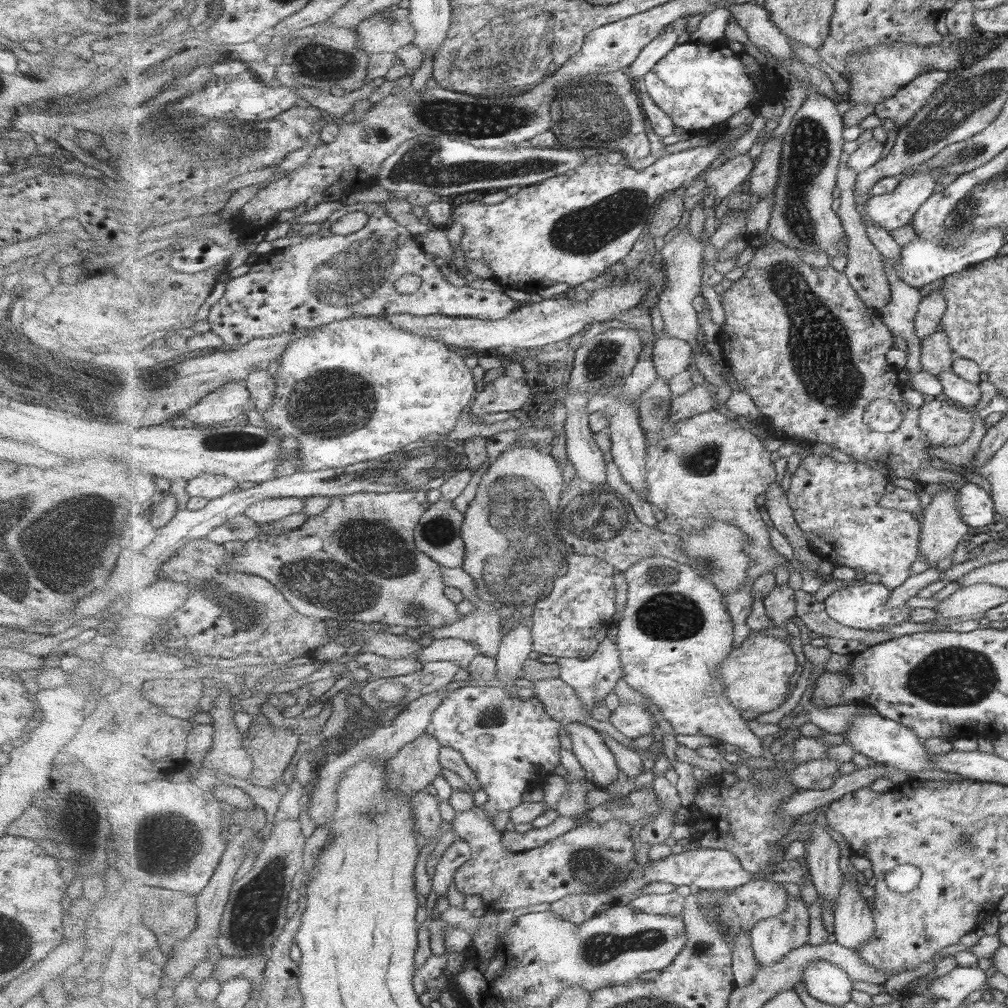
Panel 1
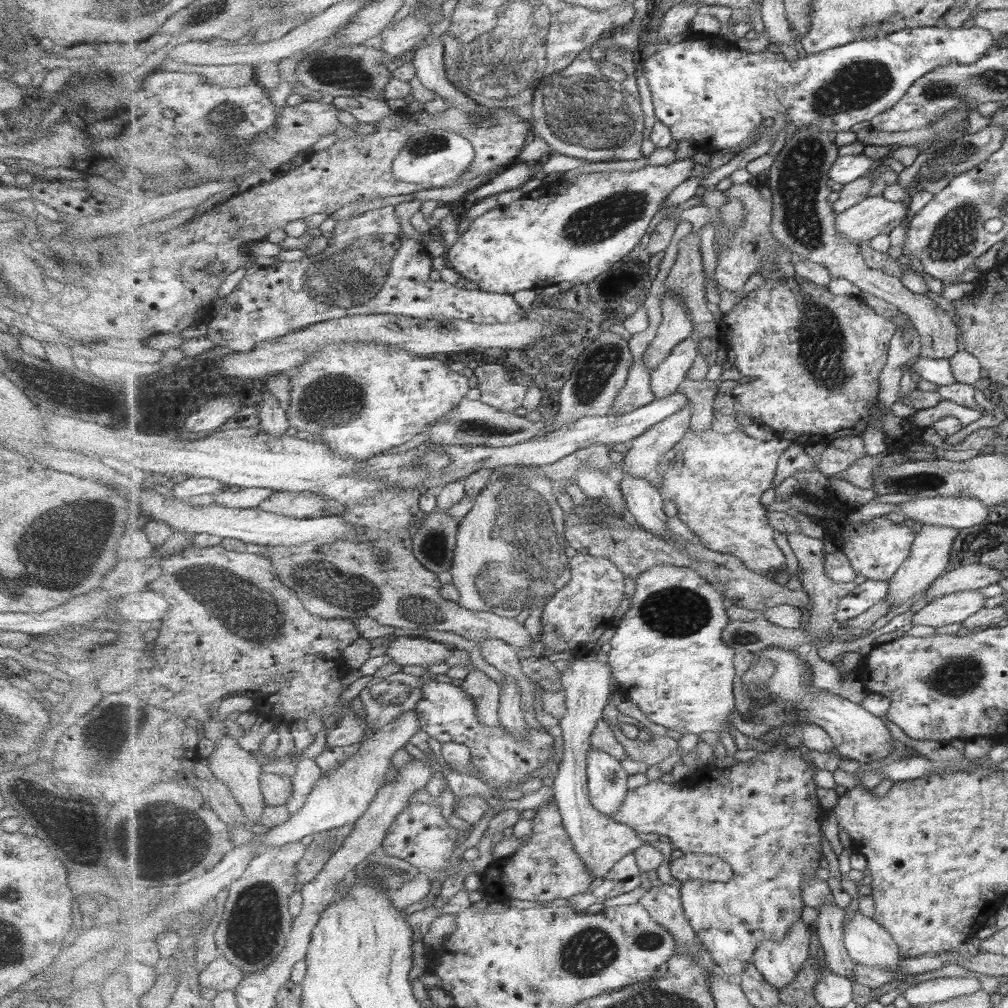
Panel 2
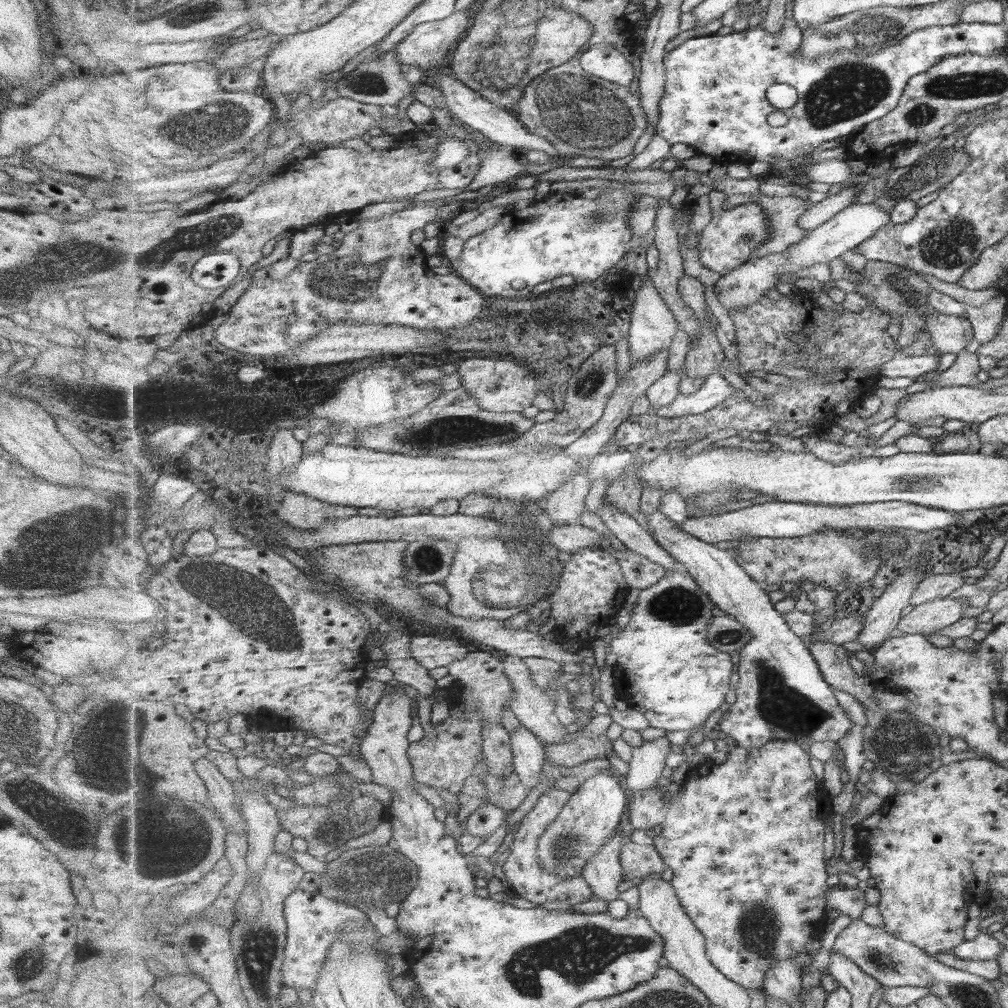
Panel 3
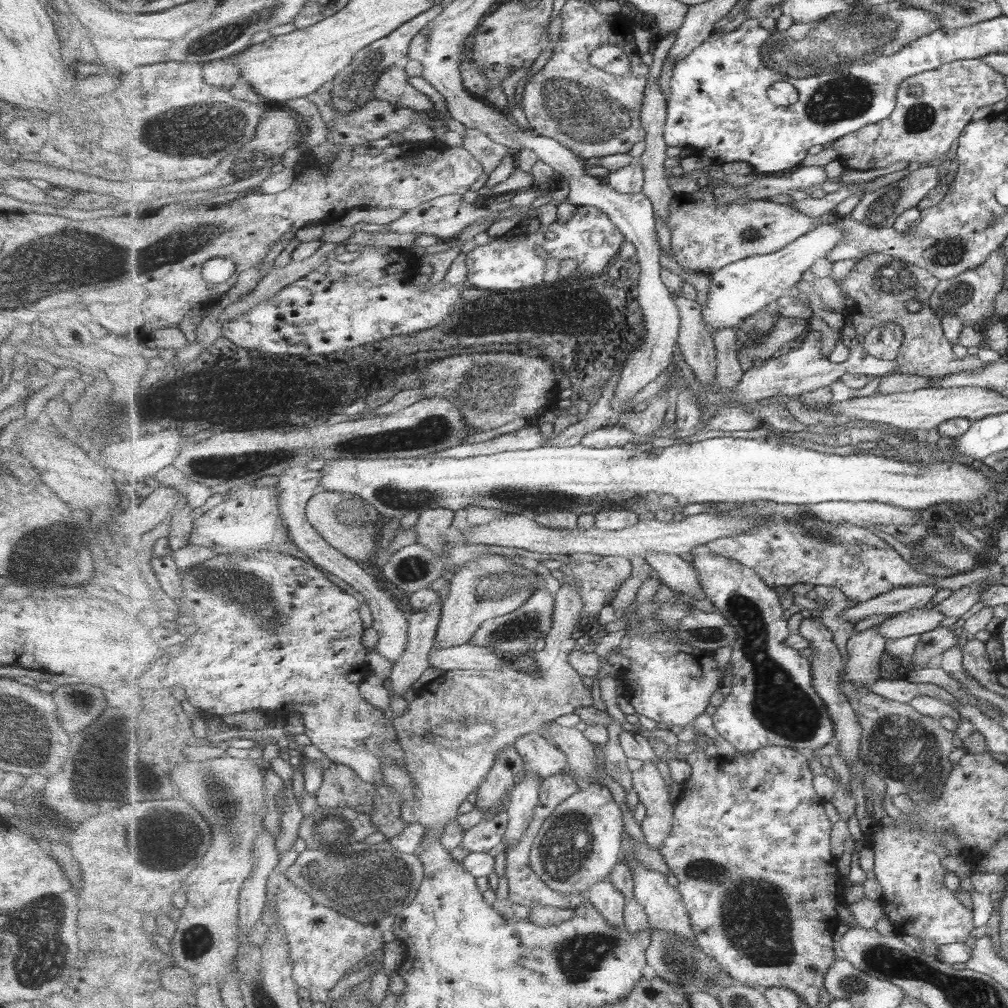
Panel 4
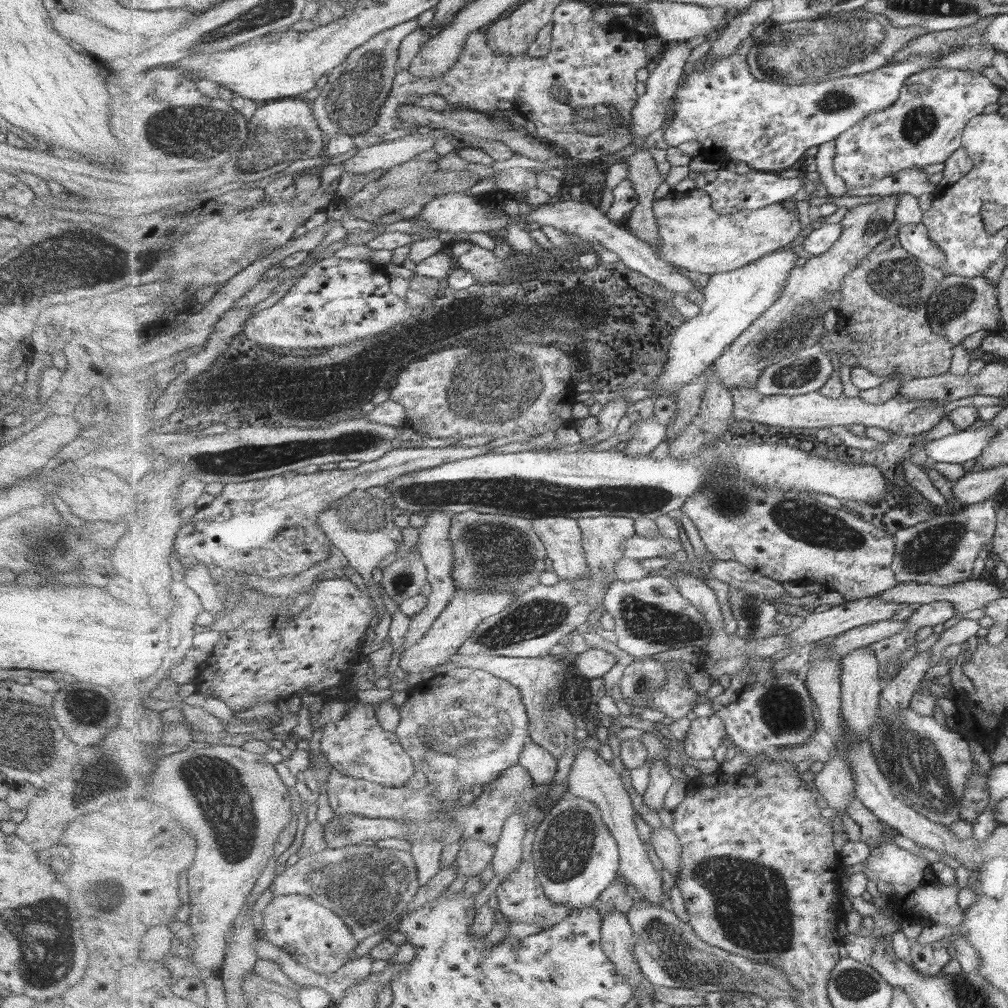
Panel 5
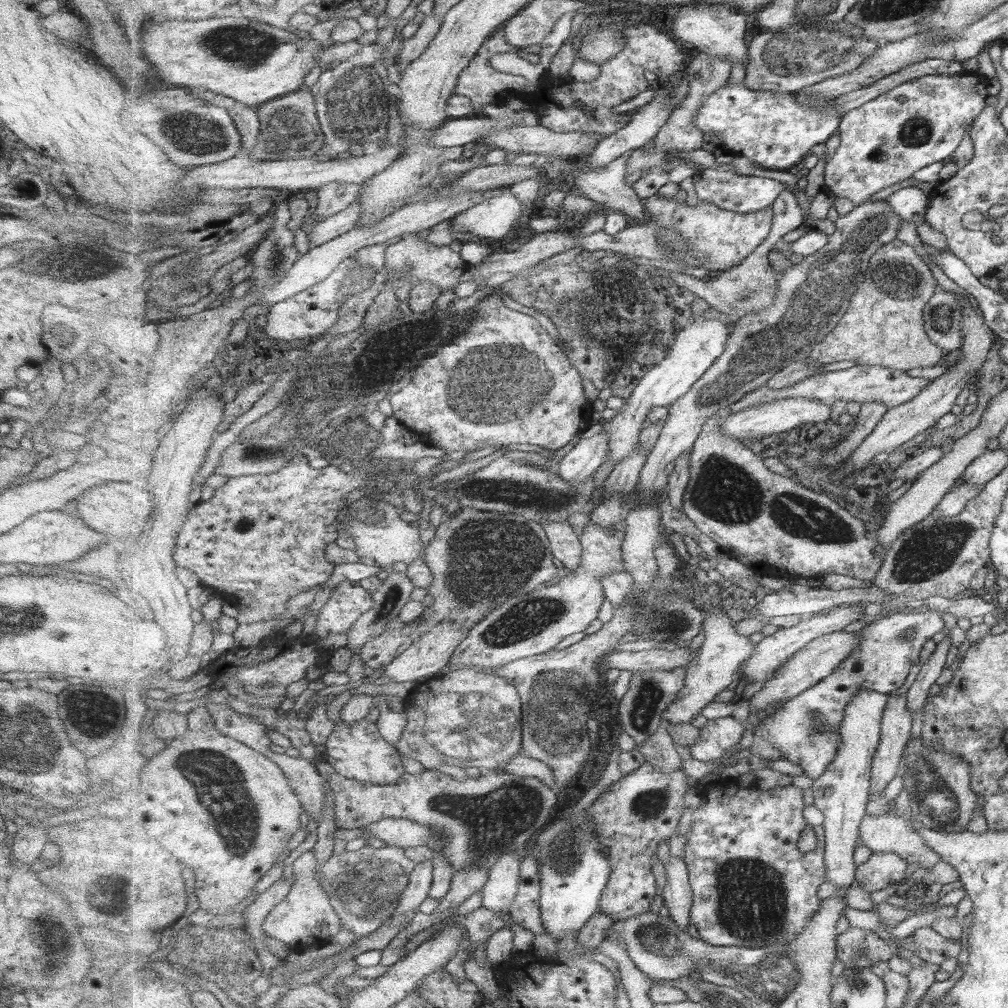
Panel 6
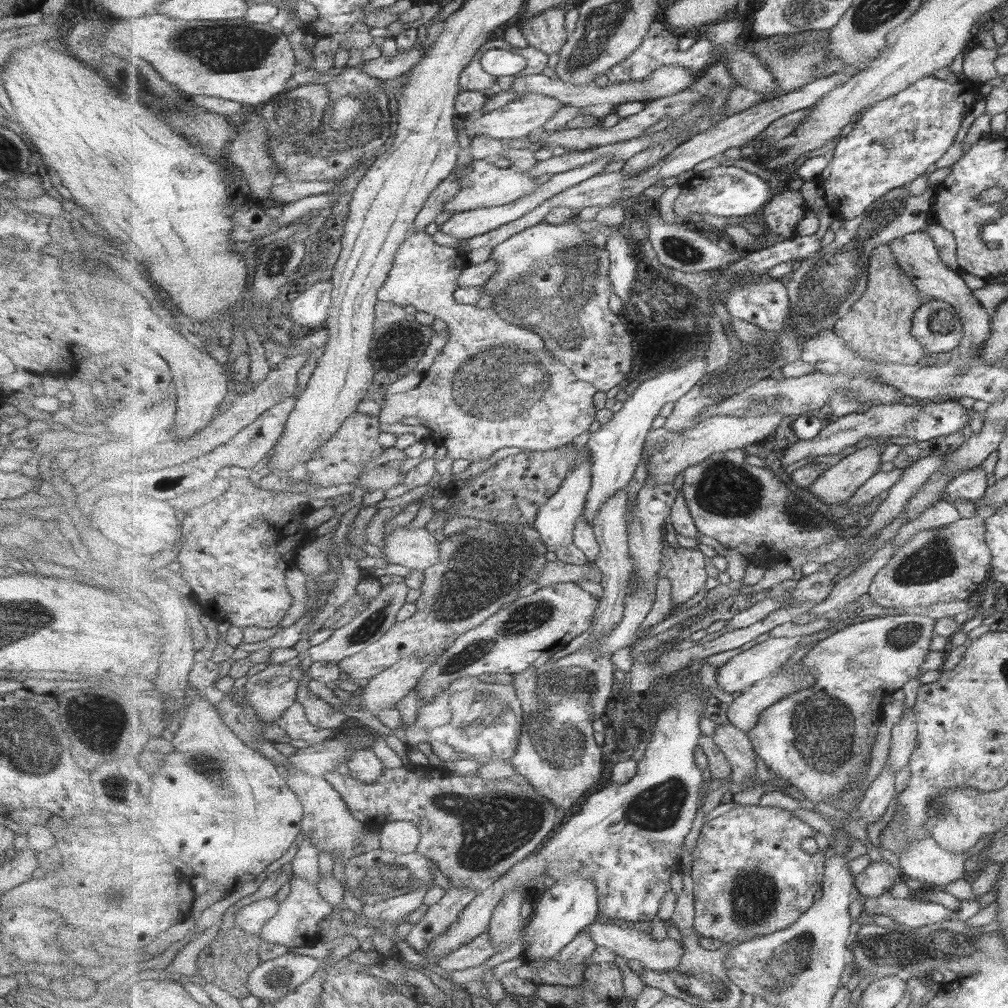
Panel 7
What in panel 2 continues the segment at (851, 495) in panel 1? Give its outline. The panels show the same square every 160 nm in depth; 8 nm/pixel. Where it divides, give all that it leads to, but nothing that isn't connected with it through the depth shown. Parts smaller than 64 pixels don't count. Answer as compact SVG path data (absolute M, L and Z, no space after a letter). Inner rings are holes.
M832 488L828 489L830 490L830 495L825 498L810 496L808 492L802 489L796 490L795 494L806 498L813 504L831 510L831 514L833 514L831 517L820 518L816 521L824 529L824 538L835 540L842 536L845 540L842 551L850 558L851 564L858 575L864 576L866 579L885 582L893 579L896 572L911 555L912 546L918 533L913 529L913 524L907 520L902 523L892 522L884 517L881 518L881 516L869 522L855 522L849 517L854 507L846 506L843 501L837 499L837 494Z

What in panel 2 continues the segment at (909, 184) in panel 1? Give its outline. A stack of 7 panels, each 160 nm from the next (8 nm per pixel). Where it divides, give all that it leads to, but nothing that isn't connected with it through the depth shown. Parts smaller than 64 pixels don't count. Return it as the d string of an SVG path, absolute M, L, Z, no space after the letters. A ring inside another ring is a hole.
M883 196L867 197L857 206L839 213L836 227L840 234L859 245L880 234L891 234L907 216L907 203L893 203Z

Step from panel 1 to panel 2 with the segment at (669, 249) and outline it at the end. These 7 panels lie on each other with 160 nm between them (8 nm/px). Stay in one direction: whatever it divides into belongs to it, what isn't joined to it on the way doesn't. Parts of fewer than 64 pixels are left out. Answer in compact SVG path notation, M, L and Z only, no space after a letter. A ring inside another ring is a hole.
M672 292L663 293L661 306L662 321L658 326L656 336L643 353L646 368L651 372L671 354L671 351L687 337L694 329L694 322L688 315L684 302Z

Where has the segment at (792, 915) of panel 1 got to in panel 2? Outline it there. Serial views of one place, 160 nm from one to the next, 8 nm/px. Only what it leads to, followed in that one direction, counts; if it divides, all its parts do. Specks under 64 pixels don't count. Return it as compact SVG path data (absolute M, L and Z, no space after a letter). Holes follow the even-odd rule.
M798 920L784 942L766 940L756 950L754 964L765 980L778 989L789 986L806 965L815 937L810 926Z

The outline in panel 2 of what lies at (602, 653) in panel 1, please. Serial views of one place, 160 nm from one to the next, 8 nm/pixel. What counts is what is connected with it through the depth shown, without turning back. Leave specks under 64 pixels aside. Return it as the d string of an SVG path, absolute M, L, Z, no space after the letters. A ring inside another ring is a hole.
M572 656L569 664L562 672L562 686L564 687L566 696L566 707L568 708L565 718L559 721L564 737L564 755L559 763L558 771L554 776L553 786L554 797L560 808L561 822L566 831L569 833L575 852L581 857L581 860L587 865L588 871L593 878L603 878L607 876L613 867L628 854L634 852L636 848L645 845L645 840L641 840L640 832L626 824L617 822L613 817L605 816L599 809L593 806L589 794L588 783L588 758L591 751L591 740L597 723L603 718L603 710L609 704L609 696L611 696L611 678L613 678L613 669L610 664L603 664L600 661L581 661Z

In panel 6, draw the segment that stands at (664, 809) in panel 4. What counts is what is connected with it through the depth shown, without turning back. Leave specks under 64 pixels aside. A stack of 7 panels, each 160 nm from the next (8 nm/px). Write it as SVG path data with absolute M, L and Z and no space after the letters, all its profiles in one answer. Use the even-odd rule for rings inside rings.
M685 855L684 860L679 856L669 856L669 860L664 865L667 878L666 886L663 890L665 906L669 910L669 916L677 922L681 930L687 930L692 923L690 912L694 905L694 893L690 883L690 872L685 861Z

